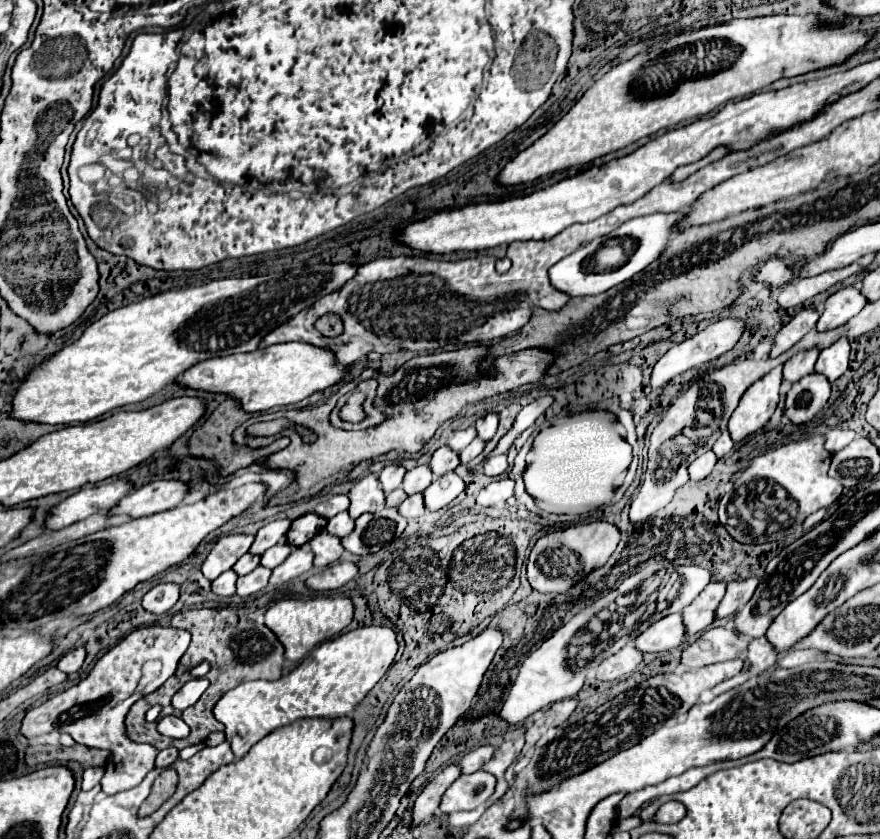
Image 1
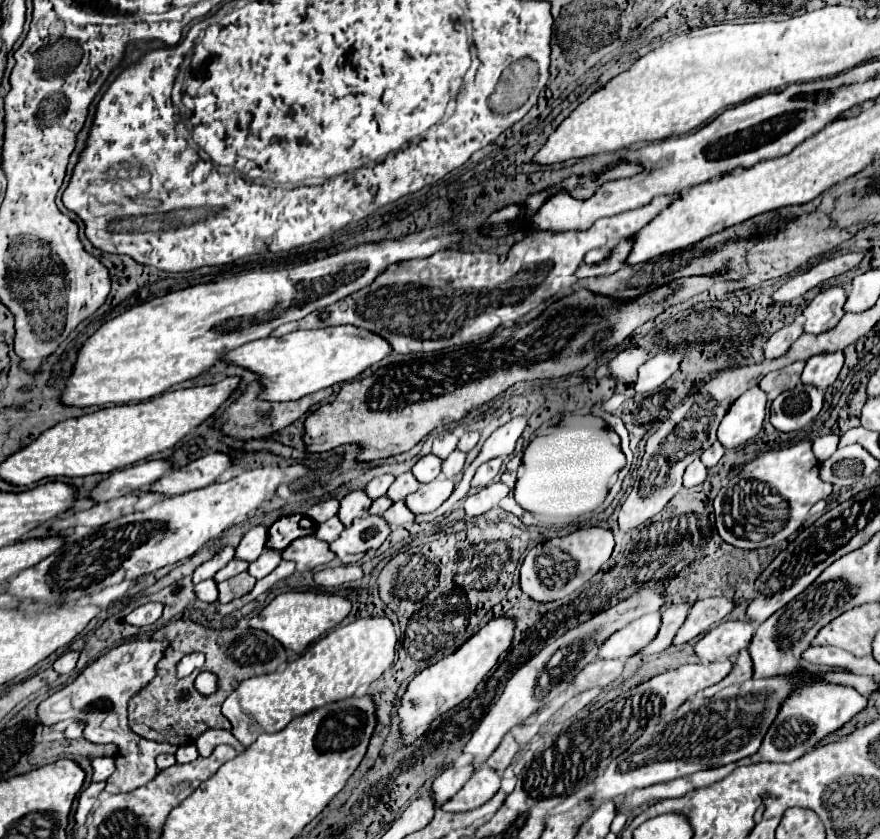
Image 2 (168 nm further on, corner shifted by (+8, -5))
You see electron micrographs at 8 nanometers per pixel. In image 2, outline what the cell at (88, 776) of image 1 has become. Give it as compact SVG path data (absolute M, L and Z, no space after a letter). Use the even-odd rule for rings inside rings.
M96 757L92 759L92 767L92 781L106 781L114 773L114 757Z

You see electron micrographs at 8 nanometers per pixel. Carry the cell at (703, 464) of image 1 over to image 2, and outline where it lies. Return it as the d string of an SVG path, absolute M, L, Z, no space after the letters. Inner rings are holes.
M696 457L692 461L692 465L686 467L686 473L684 473L684 487L694 487L694 485L700 485L704 479L706 479L706 465L702 465L702 461Z

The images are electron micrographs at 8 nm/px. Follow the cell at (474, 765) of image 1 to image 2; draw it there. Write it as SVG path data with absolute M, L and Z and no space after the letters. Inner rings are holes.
M470 765L464 767L450 767L446 769L442 775L438 775L432 783L432 797L434 797L434 807L442 807L450 797L454 797L464 783L468 781L468 777L472 775Z

